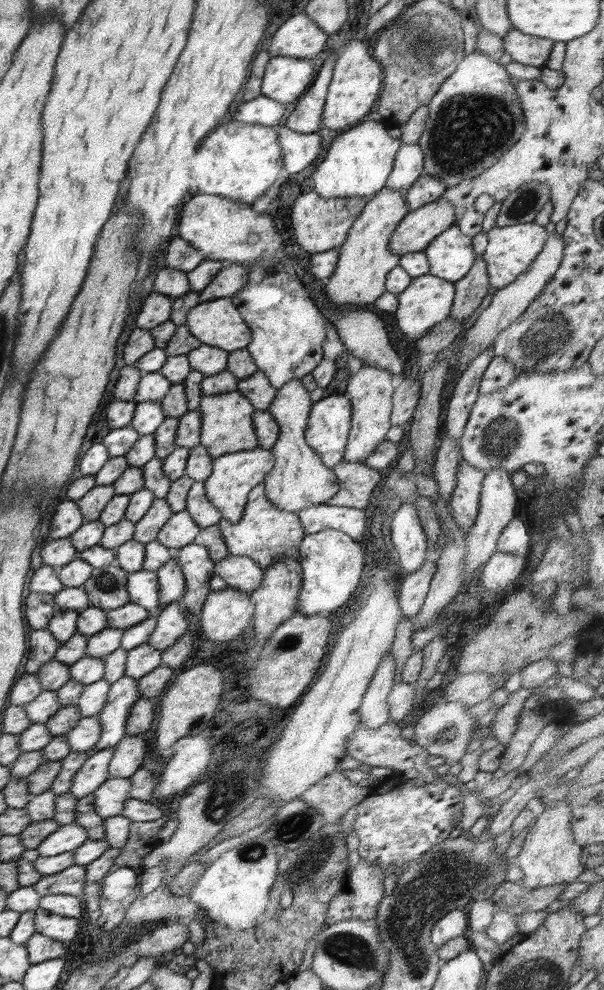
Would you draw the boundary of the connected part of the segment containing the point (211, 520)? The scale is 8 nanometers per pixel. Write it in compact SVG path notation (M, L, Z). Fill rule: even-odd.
M195 481L188 491L186 510L194 519L194 522L206 528L214 526L220 522L222 513L208 500L205 495L205 486L203 482Z

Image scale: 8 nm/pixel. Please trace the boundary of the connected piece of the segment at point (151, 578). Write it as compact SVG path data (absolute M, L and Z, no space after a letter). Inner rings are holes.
M144 570L128 573L126 586L129 602L142 606L149 614L157 617L159 606L159 586L156 572Z

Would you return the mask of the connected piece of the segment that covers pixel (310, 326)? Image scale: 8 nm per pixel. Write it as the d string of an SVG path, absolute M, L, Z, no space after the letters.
M260 257L247 268L250 272L248 282L244 288L233 294L231 301L252 331L252 340L245 349L251 354L254 364L268 377L272 388L278 390L289 380L301 379L302 376L311 374L324 358L322 343L326 338L326 318L316 306L314 296L310 296L308 288L298 280L294 272L295 266L289 262L278 261L272 257Z

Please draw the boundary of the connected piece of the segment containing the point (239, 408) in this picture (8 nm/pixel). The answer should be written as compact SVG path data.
M237 390L219 395L203 394L197 410L202 415L200 445L208 449L208 454L212 458L258 447L257 436L252 423L252 414L256 409Z

